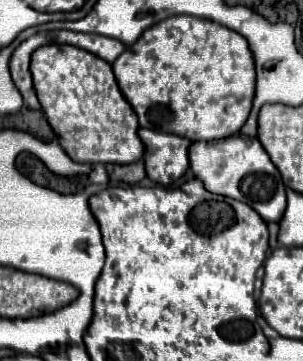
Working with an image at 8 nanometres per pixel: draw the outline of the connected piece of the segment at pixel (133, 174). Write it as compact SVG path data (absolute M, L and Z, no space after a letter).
M136 161L132 165L106 165L108 177L114 181L126 181L126 183L138 183L146 177L146 169L142 161Z

